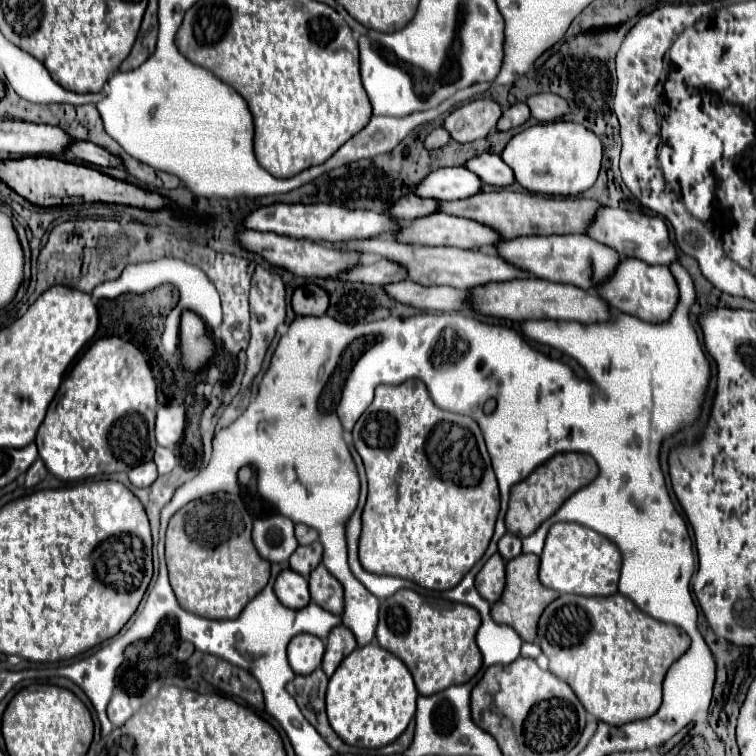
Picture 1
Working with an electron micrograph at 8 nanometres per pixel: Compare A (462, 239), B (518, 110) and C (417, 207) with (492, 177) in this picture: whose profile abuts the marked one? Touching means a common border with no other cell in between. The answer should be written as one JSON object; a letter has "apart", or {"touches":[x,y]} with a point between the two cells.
{"A":"apart","B":"apart","C":"apart"}

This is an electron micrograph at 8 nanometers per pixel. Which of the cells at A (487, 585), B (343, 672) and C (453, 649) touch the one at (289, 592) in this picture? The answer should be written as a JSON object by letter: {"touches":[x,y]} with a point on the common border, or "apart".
{"A":"apart","B":"apart","C":"apart"}

